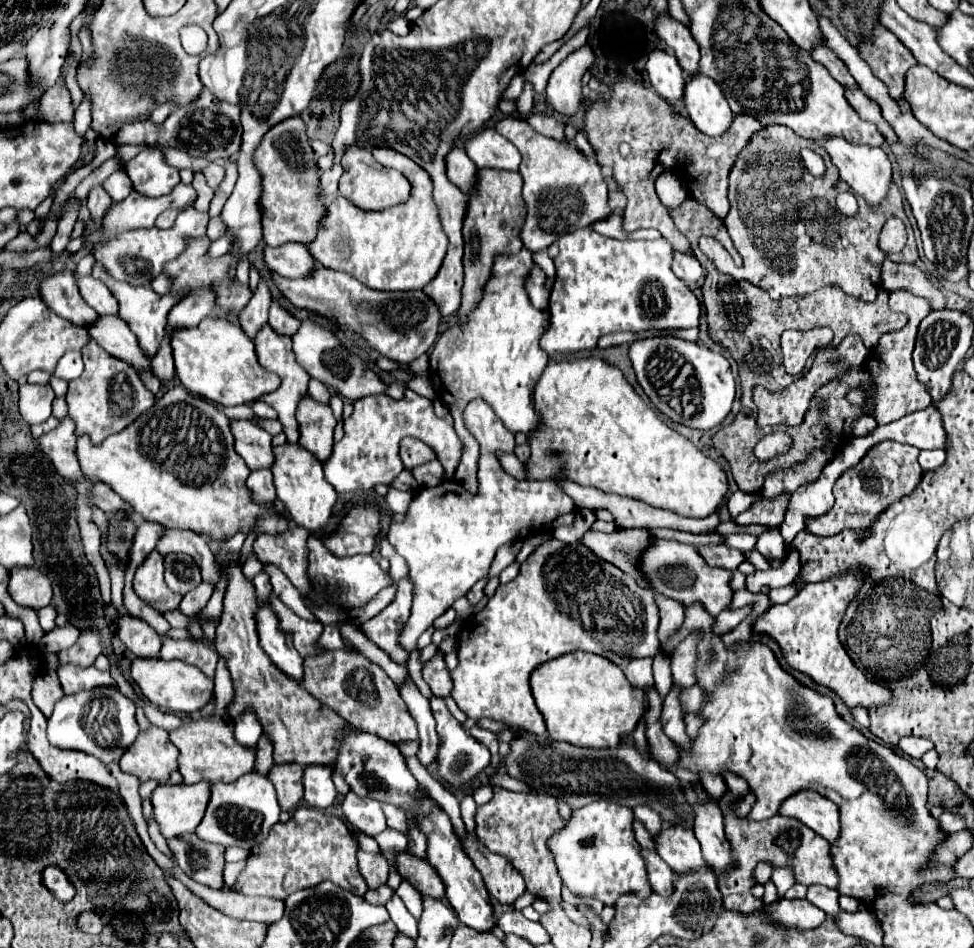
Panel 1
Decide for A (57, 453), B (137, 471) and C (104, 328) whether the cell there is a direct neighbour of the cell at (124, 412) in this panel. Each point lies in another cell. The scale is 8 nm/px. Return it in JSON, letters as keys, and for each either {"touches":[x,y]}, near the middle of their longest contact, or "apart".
{"A":{"touches":[74,425]},"B":{"touches":[117,432]},"C":{"touches":[112,354]}}

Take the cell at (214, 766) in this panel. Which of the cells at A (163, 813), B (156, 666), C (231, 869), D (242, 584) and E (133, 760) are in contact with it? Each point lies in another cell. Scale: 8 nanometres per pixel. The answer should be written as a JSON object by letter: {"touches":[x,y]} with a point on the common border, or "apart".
{"A":{"touches":[197,782]},"B":{"touches":[213,686]},"C":"apart","D":{"touches":[230,685]},"E":{"touches":[176,747]}}

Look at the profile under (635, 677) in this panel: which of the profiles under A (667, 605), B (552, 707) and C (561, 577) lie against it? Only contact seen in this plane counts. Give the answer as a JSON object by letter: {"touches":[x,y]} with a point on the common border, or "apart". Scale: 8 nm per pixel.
{"A":"apart","B":{"touches":[631,683]},"C":{"touches":[637,658]}}

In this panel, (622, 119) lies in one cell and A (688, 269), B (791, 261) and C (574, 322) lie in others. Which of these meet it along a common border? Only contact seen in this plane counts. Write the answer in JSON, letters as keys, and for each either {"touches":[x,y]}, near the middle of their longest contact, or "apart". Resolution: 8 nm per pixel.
{"A":{"touches":[680,250]},"B":{"touches":[730,168]},"C":{"touches":[668,241]}}

